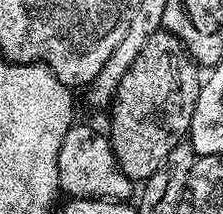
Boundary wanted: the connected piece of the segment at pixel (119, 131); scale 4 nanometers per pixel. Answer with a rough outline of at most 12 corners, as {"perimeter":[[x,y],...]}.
{"perimeter":[[160,28],[109,107],[120,172],[145,180],[188,137],[200,67]]}

